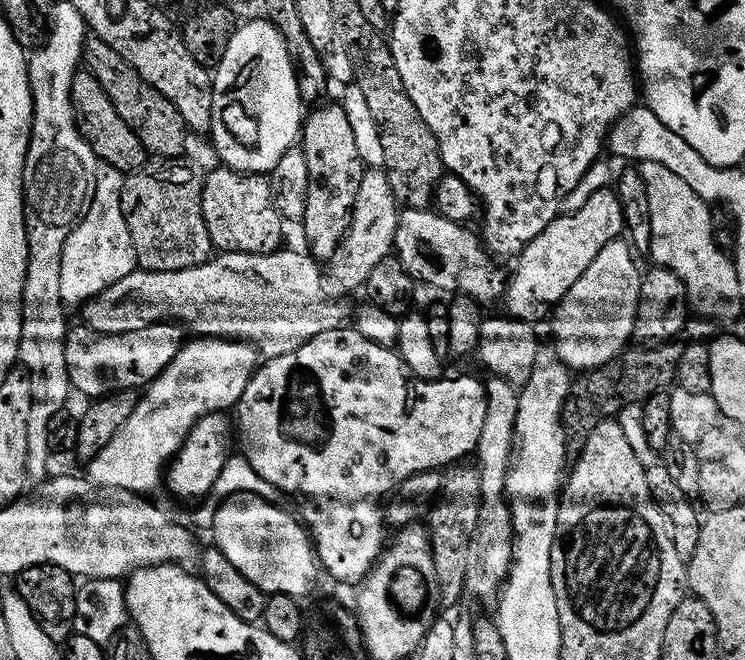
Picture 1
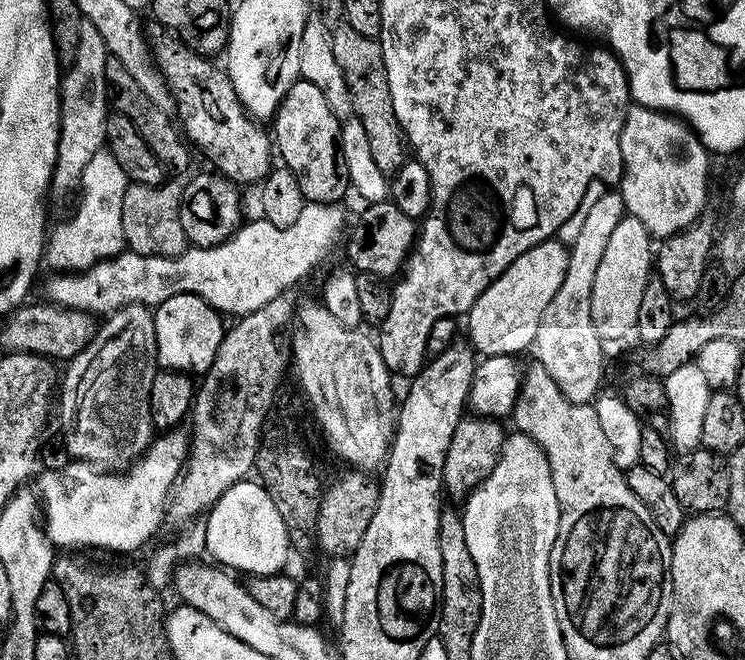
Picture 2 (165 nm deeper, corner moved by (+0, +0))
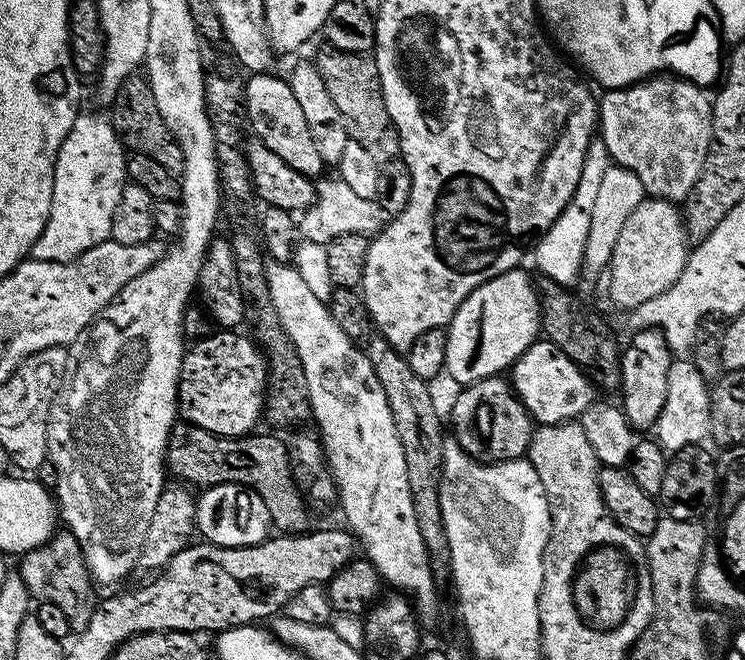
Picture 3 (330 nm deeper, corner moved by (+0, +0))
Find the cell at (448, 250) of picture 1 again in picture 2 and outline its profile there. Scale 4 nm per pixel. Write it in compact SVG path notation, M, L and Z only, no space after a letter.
M391 199L369 203L356 220L352 233L348 236L348 260L356 272L365 272L385 278L396 278L401 275L412 245L416 243L418 224L402 214Z

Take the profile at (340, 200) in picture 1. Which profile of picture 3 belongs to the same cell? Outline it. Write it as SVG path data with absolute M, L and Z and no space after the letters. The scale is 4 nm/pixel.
M252 74L247 77L244 84L244 95L246 97L246 120L250 125L250 132L253 137L261 140L286 166L298 170L298 174L309 178L316 178L321 175L320 171L326 168L322 154L318 154L318 146L314 146L314 134L310 134L310 122L306 122L306 114L302 114L302 106L298 106L298 98L294 98L294 90L290 90L287 79L283 75L272 76L273 74Z

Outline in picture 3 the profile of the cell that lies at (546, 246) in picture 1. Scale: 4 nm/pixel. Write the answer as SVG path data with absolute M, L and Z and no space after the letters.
M512 268L509 272L498 274L475 288L458 306L458 310L452 316L452 323L446 328L448 341L444 367L447 375L452 375L457 380L457 385L463 386L511 369L516 359L541 335L539 302L533 277L528 277L520 268Z

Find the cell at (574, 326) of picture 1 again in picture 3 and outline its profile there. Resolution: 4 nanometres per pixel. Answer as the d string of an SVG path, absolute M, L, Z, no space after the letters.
M645 198L638 210L626 218L626 226L622 226L622 235L614 245L612 260L606 269L608 292L613 302L631 310L674 286L688 261L689 244L681 209L670 200Z

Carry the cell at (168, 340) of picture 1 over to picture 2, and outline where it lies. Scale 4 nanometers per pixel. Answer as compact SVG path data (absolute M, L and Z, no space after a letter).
M193 293L176 294L157 305L152 312L159 367L173 372L204 374L214 362L226 331L225 317L203 298Z

